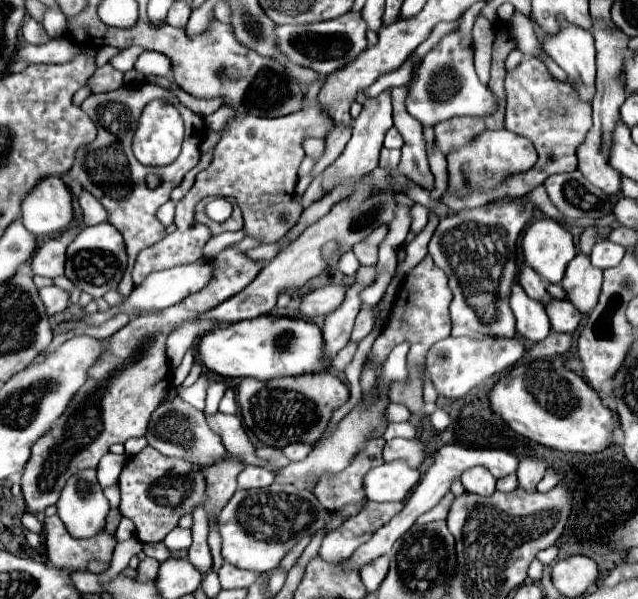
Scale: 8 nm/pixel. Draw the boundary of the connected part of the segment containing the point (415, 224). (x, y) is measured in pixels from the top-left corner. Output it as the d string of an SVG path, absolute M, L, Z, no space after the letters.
M423 205L411 207L411 231L417 235L427 225L427 209Z

